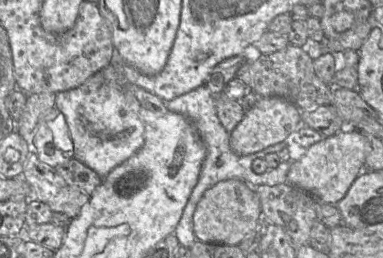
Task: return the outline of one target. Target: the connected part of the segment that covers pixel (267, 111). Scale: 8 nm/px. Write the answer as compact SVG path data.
M277 96L261 97L253 107L246 109L242 120L230 132L230 147L238 155L260 152L284 142L300 126L302 126L301 110L294 103Z

